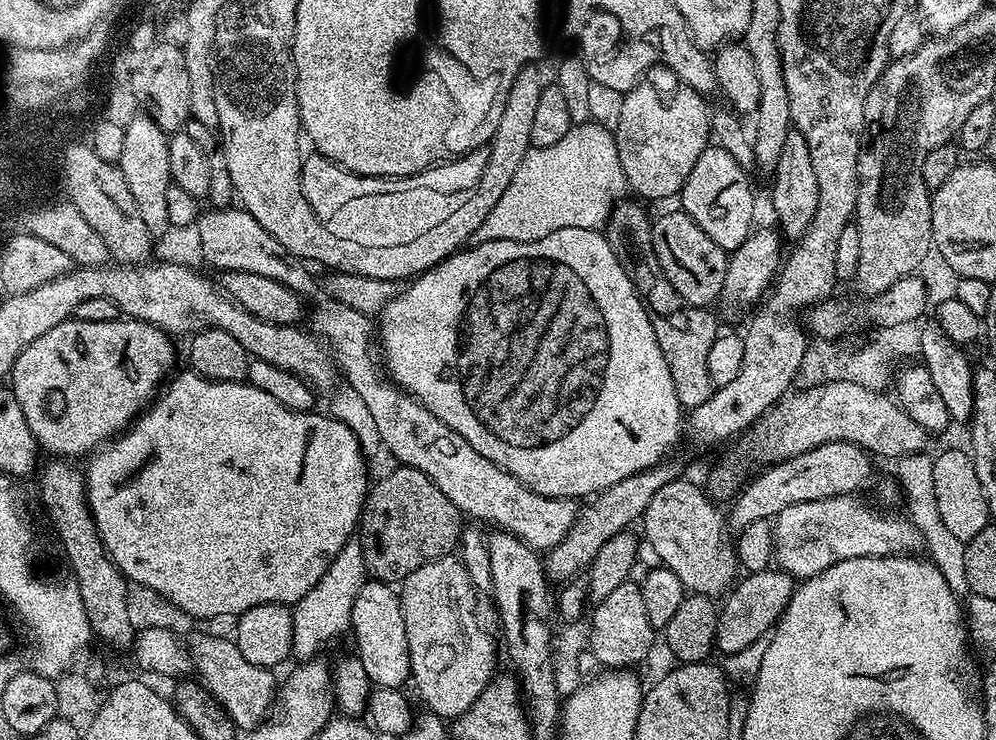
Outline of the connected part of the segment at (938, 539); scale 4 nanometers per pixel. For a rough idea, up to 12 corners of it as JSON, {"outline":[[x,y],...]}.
{"outline":[[904,455],[895,477],[927,557],[956,596],[970,594],[965,541],[943,523],[933,457]]}

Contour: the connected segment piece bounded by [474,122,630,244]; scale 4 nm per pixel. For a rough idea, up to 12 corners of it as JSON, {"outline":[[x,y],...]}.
{"outline":[[591,122],[531,147],[476,244],[603,229],[629,195]]}

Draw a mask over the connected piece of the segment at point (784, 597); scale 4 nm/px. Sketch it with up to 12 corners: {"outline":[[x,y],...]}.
{"outline":[[749,572],[719,605],[717,653],[771,633],[797,581]]}

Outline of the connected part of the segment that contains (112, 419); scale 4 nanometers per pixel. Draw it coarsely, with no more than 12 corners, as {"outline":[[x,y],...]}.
{"outline":[[64,320],[11,390],[37,445],[84,458],[173,375],[173,337]]}

